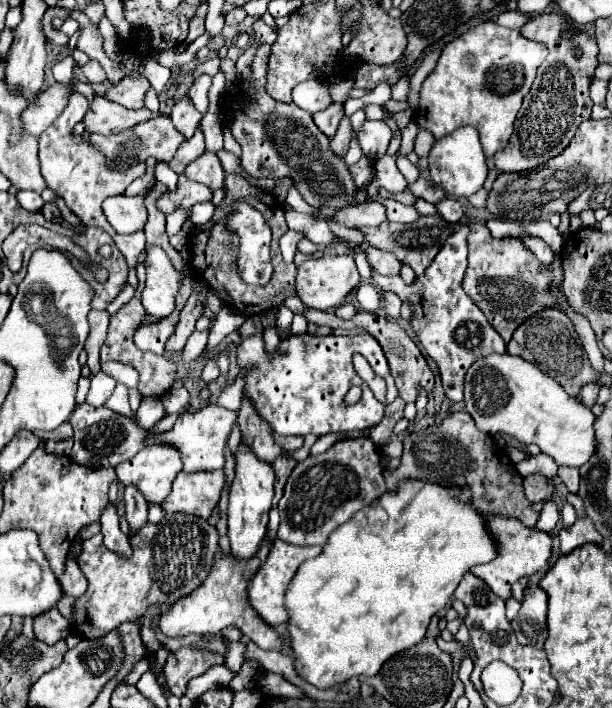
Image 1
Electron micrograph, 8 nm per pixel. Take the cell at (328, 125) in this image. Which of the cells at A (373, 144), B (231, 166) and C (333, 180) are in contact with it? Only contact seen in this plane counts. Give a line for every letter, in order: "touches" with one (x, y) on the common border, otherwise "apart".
A: apart
B: apart
C: touches (319, 127)

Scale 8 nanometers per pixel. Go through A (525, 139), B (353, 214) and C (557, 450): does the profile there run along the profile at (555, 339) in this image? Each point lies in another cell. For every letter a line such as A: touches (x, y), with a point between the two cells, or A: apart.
A: apart
B: apart
C: touches (544, 373)

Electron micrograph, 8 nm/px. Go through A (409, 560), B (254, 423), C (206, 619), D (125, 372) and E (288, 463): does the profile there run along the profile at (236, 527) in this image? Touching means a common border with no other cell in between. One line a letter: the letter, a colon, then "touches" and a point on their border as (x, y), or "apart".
A: apart
B: touches (255, 451)
C: touches (250, 556)
D: apart
E: touches (274, 483)

